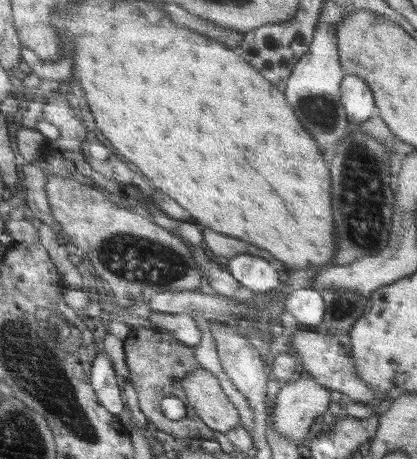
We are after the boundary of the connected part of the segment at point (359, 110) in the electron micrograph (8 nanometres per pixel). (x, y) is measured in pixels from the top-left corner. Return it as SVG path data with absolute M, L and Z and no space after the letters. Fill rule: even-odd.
M345 75L345 80L341 82L341 102L348 111L349 122L354 125L365 122L373 116L373 110L376 107L375 95L371 87L357 75Z

